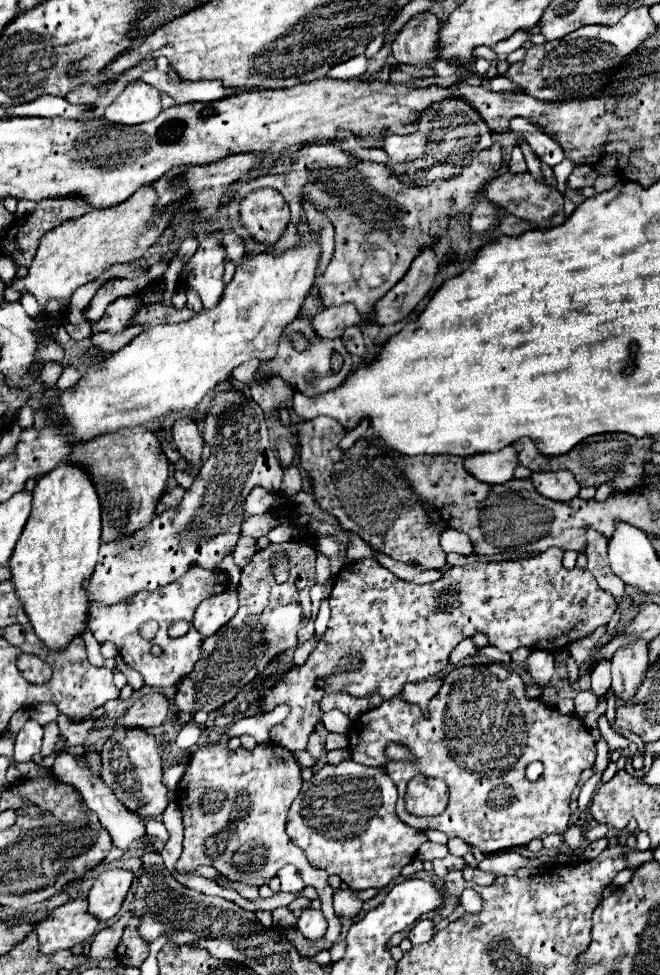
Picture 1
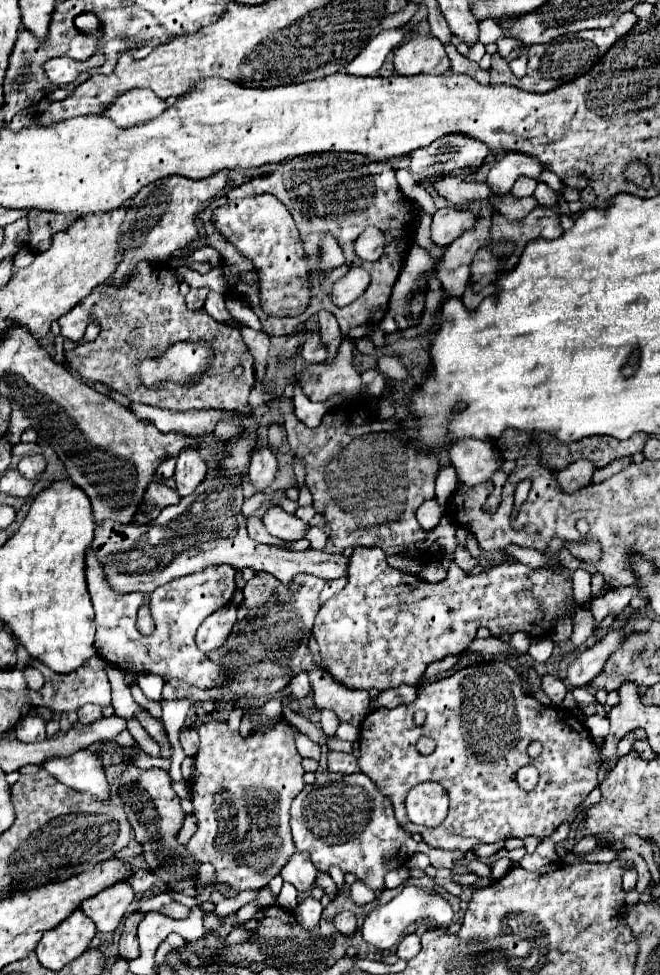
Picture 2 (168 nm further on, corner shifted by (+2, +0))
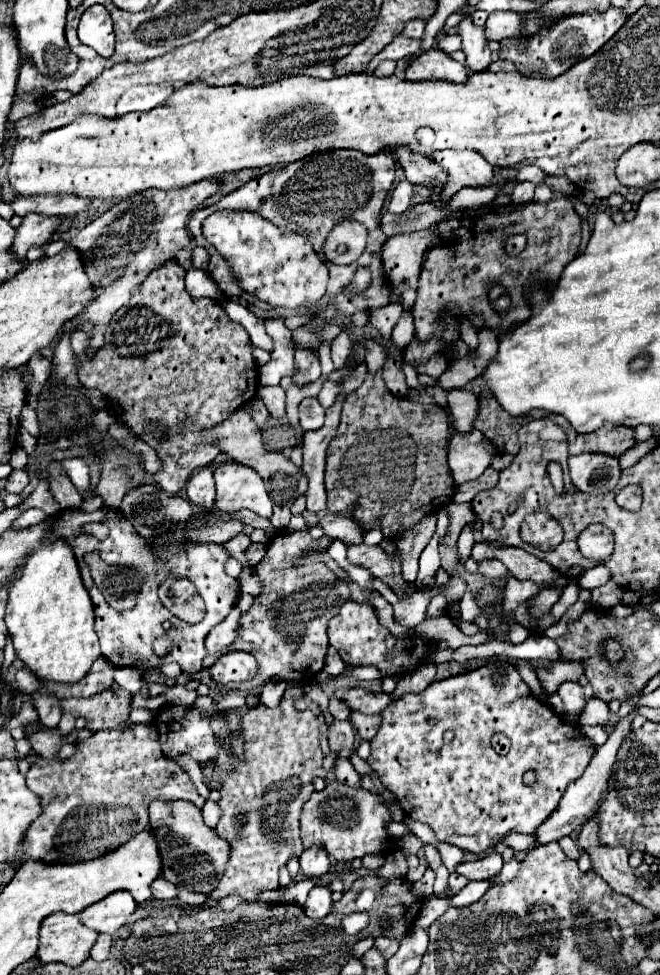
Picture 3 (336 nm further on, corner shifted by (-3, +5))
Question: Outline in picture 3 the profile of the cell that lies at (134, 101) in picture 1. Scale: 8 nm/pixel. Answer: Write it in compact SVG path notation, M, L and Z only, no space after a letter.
M171 84L133 86L117 102L117 116L125 116L129 112L147 112L155 106L165 104L169 96L171 96Z

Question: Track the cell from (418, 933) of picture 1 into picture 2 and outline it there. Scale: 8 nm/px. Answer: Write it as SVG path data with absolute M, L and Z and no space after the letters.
M408 933L408 935L400 941L396 955L398 955L400 959L412 959L414 955L418 955L418 951L420 951L420 939L418 939L418 935L416 935L416 933Z

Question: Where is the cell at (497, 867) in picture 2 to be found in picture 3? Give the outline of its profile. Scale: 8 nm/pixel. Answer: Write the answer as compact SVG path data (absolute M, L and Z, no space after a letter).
M491 852L491 854L487 854L481 860L473 860L473 862L459 864L455 868L455 872L461 874L461 876L465 876L467 880L489 880L495 874L501 872L501 866L503 866L501 856L495 854L495 852Z

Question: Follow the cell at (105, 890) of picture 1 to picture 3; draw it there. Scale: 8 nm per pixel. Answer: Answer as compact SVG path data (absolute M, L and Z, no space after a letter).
M115 892L111 898L103 898L103 902L95 902L95 906L81 910L79 920L99 934L115 934L123 924L127 924L127 918L135 908L137 904L131 894Z

